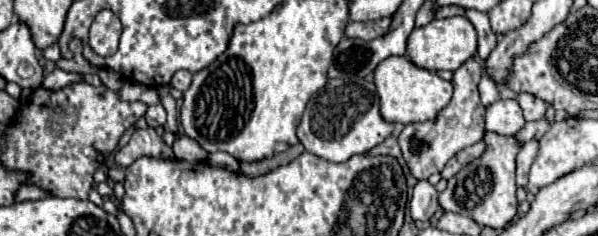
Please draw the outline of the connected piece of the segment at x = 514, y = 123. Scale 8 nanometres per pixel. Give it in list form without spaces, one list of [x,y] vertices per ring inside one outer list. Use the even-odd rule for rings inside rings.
[[[498,100],[486,108],[486,132],[512,136],[524,124],[522,108],[516,100]]]

